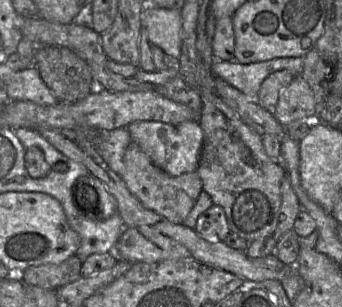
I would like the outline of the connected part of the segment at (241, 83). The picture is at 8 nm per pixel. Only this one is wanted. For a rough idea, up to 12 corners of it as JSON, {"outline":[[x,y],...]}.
{"outline":[[303,58],[253,64],[214,60],[212,72],[256,99],[272,73],[303,71]]}

